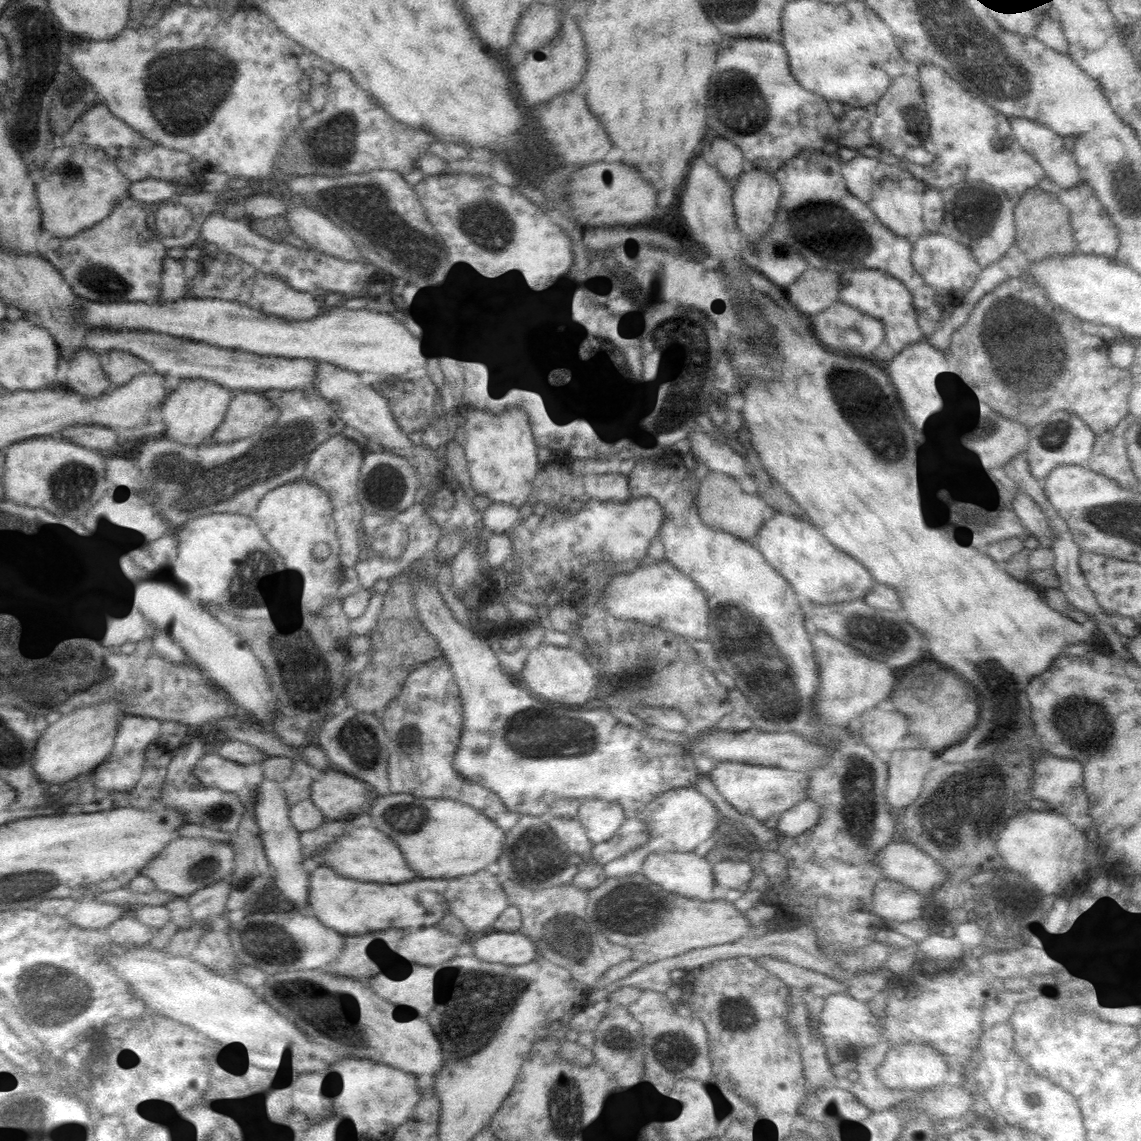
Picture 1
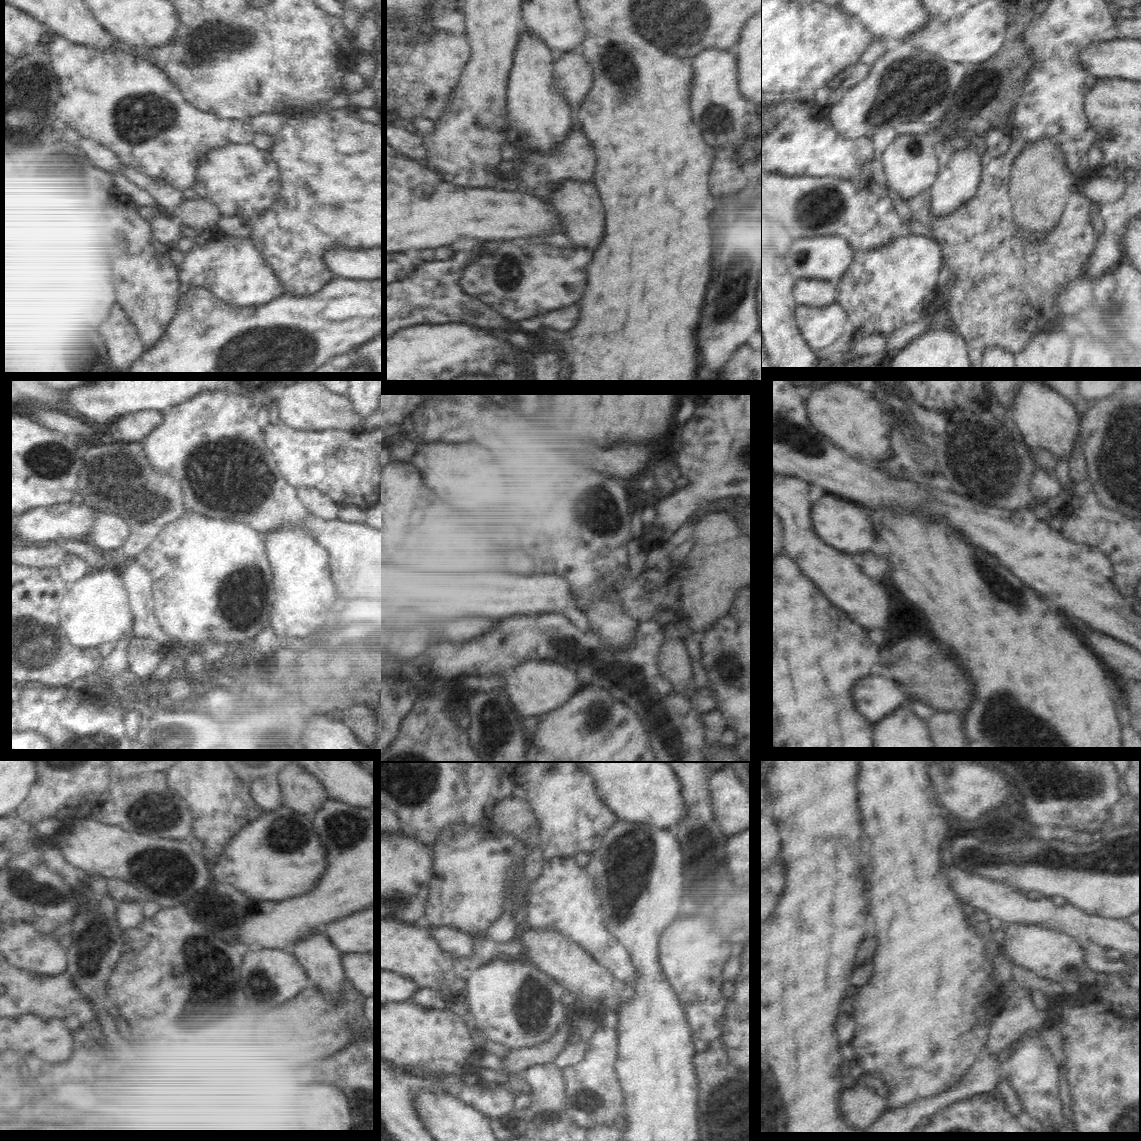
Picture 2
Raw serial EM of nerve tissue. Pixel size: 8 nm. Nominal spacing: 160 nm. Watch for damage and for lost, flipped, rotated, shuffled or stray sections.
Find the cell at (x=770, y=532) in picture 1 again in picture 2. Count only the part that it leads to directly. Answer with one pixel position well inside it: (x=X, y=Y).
(x=847, y=526)

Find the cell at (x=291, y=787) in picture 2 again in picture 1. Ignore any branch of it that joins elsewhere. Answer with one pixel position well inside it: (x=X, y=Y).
(x=336, y=794)

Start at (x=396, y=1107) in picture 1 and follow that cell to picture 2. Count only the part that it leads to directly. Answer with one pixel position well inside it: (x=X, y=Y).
(x=323, y=1111)

